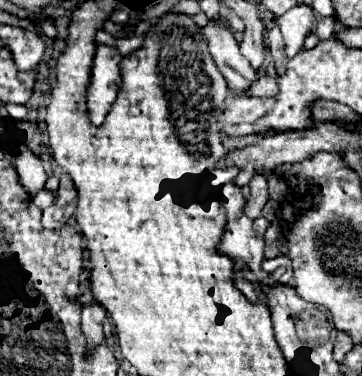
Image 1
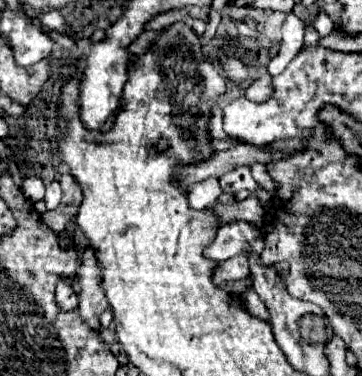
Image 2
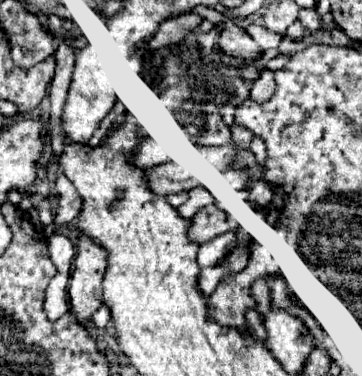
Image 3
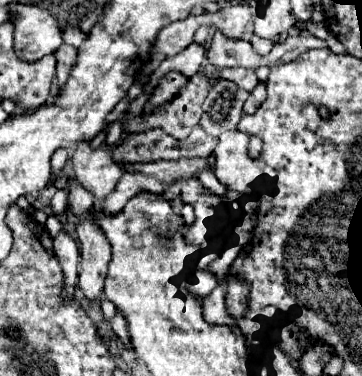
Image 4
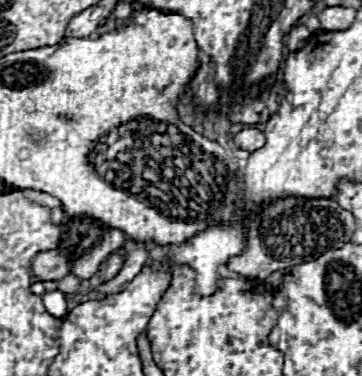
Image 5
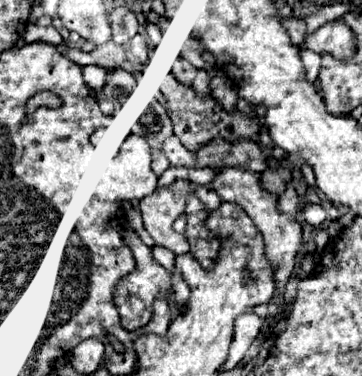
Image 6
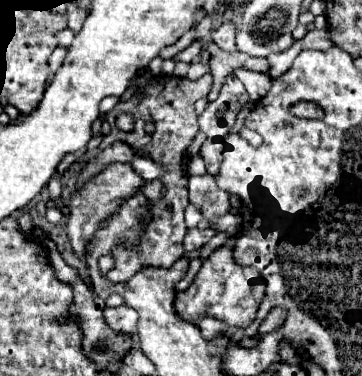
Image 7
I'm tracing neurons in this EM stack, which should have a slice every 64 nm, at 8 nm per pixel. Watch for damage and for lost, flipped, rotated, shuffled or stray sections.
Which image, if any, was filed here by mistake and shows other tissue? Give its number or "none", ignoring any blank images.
5

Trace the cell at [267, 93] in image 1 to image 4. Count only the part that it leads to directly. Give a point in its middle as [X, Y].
[258, 96]

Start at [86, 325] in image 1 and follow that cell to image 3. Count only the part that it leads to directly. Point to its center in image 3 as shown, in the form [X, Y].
[86, 282]

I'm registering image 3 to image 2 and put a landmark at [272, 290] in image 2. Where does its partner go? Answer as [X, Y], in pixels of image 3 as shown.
[264, 296]

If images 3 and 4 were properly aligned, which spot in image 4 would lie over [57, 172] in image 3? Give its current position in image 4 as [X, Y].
[63, 167]

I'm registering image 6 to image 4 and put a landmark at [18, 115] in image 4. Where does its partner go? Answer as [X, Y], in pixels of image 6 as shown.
[348, 118]

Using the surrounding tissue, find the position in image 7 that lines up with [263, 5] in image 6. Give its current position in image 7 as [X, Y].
[109, 0]

